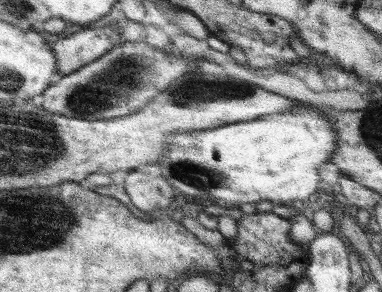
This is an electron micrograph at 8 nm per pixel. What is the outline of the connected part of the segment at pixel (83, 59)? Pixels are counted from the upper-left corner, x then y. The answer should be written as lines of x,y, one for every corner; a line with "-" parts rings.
116,23
105,27
84,26
81,31
51,45
56,54
56,77
69,76
119,44
120,33

